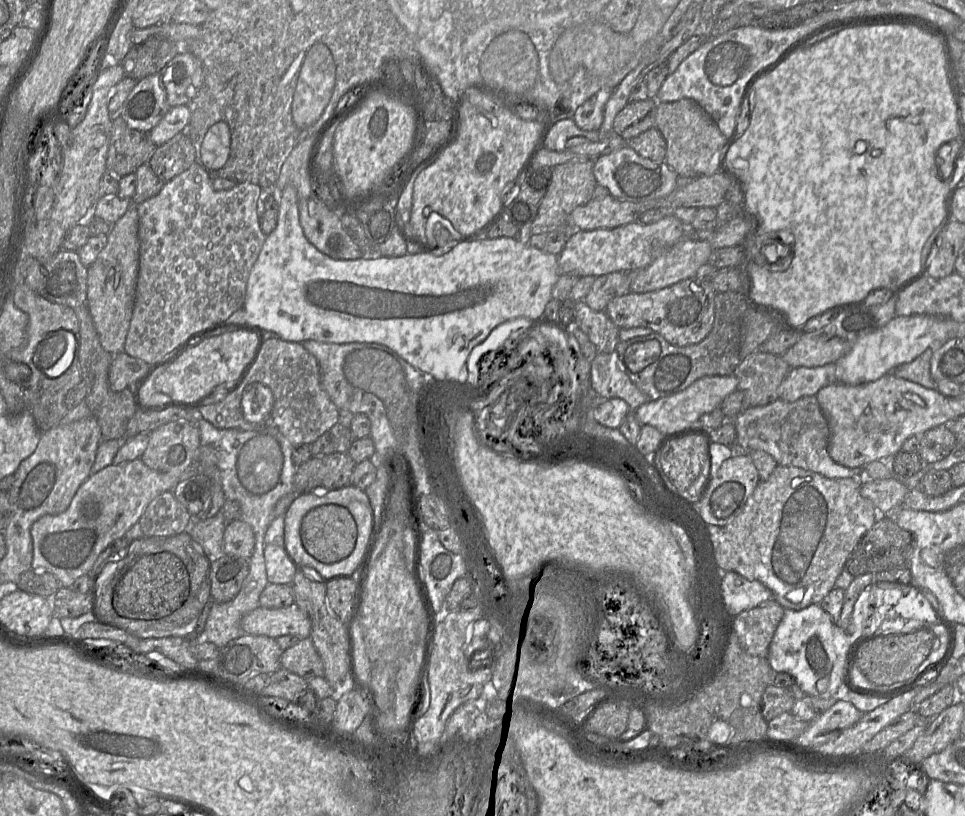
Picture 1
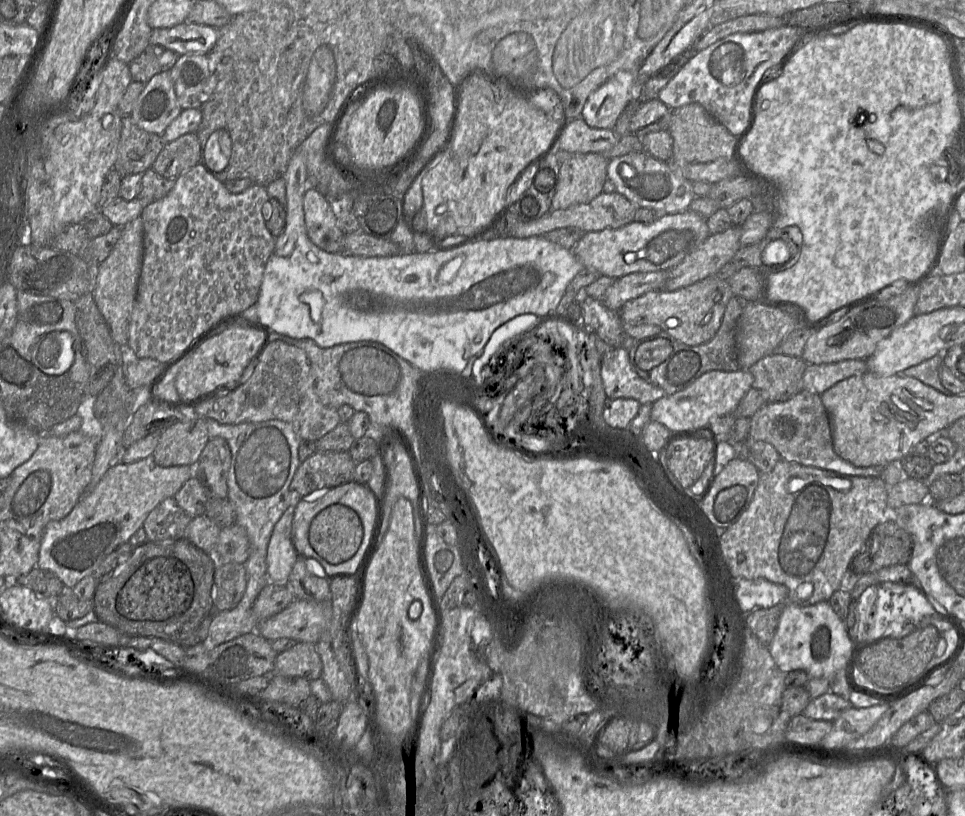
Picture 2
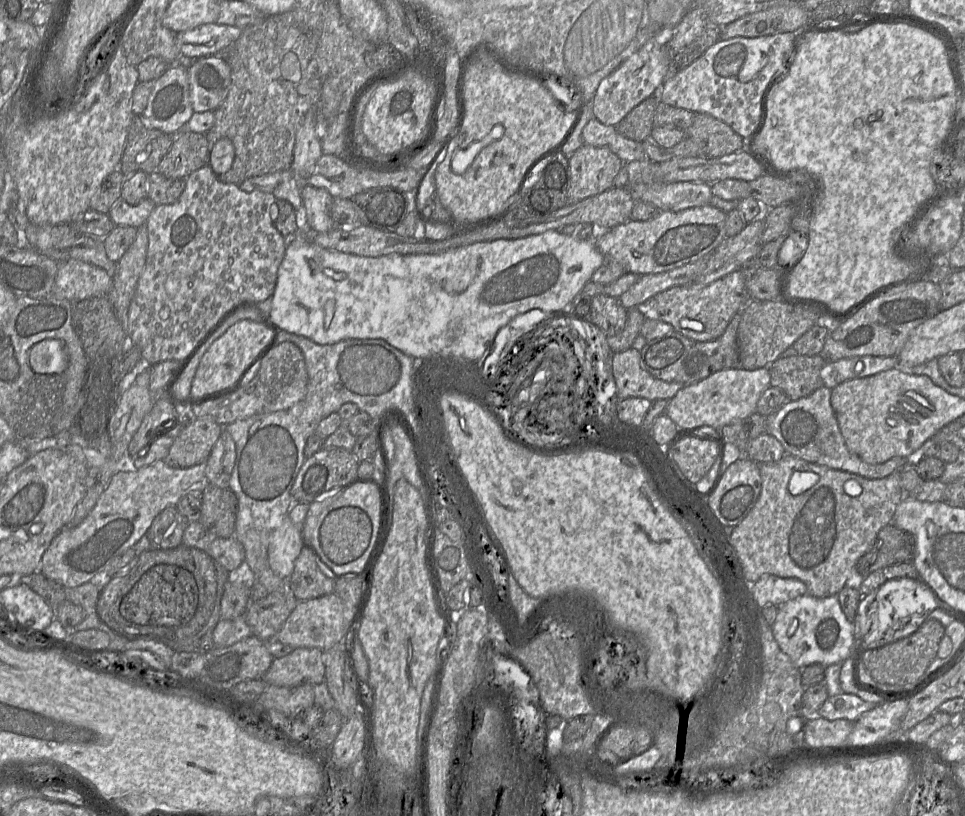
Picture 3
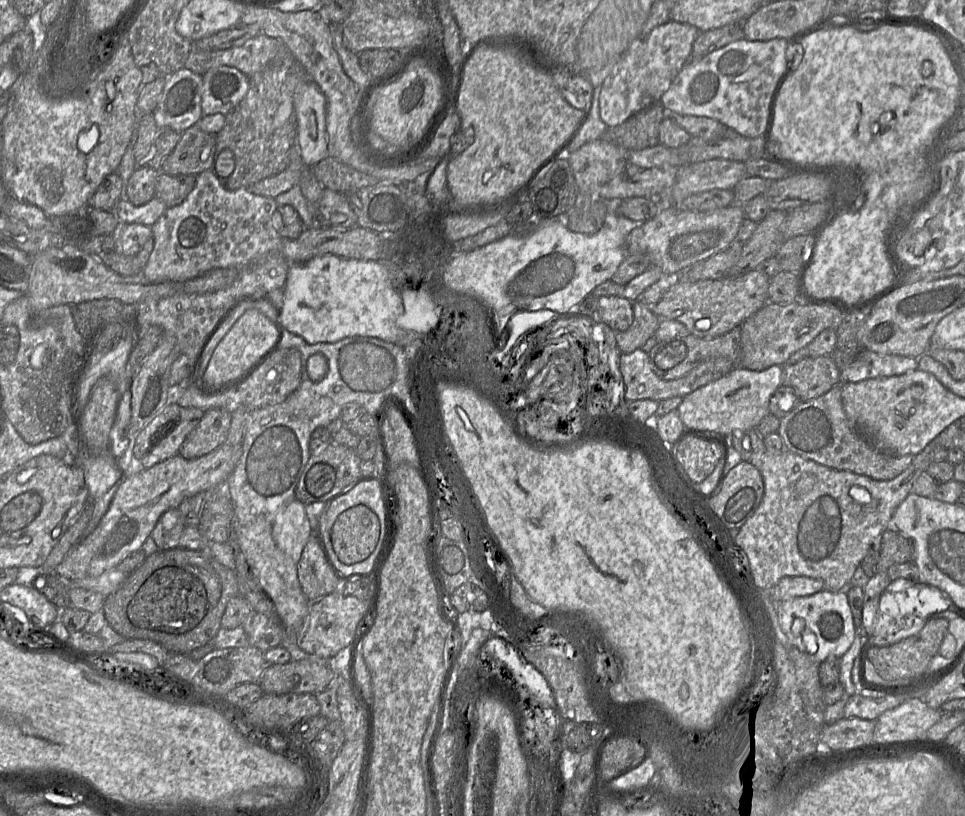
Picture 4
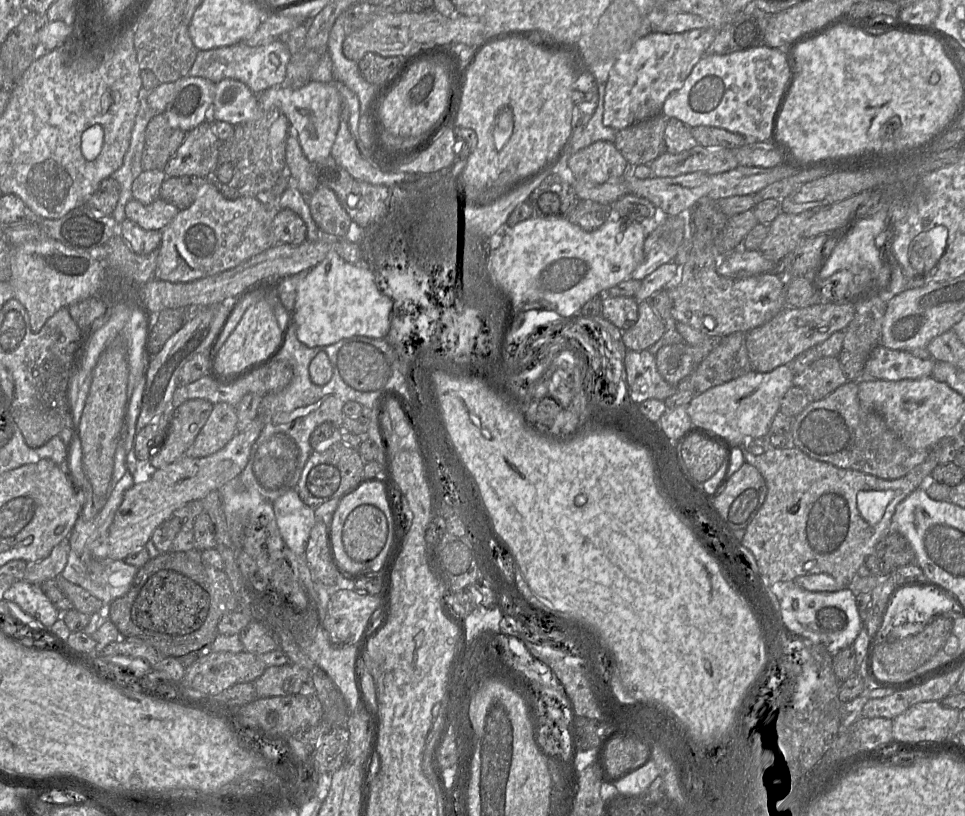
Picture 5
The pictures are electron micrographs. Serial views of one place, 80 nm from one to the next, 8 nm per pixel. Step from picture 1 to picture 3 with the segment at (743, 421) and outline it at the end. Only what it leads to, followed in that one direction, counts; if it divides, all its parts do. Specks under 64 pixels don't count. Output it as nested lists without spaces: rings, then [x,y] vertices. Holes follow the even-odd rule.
[[[822,386],[809,396],[788,401],[779,411],[766,416],[766,433],[777,438],[785,448],[786,454],[810,463],[854,473],[868,479],[884,478],[899,471],[907,459],[892,458],[884,463],[868,464],[848,449],[831,406],[831,392],[832,389]]]

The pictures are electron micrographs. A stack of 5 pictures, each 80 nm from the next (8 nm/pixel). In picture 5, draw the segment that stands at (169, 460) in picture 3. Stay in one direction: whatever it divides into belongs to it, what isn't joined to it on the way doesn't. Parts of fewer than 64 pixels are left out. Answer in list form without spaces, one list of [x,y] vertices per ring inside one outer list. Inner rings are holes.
[[[228,403],[214,405],[206,423],[200,430],[185,456],[202,458],[224,447],[237,433],[237,414]]]

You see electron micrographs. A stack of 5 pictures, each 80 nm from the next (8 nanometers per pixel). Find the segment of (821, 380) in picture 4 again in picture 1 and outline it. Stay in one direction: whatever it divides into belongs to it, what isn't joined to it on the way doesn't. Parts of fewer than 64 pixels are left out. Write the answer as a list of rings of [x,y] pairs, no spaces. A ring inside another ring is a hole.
[[[758,350],[743,358],[733,374],[750,407],[759,407],[779,399],[778,389],[791,369],[781,356]]]

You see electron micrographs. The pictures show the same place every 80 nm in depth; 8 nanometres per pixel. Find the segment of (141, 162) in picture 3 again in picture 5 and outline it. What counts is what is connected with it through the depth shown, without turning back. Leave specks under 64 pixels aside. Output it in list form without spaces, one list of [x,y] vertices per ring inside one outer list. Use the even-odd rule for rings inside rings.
[[[164,113],[155,114],[145,133],[142,154],[144,170],[164,170],[186,138],[186,132],[173,127]]]

